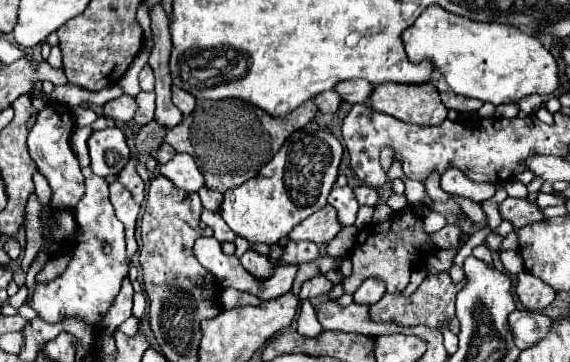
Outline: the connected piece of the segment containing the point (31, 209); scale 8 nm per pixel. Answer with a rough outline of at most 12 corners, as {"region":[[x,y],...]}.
{"region":[[36,194],[26,206],[26,246],[22,268],[28,272],[42,246],[40,202]]}

